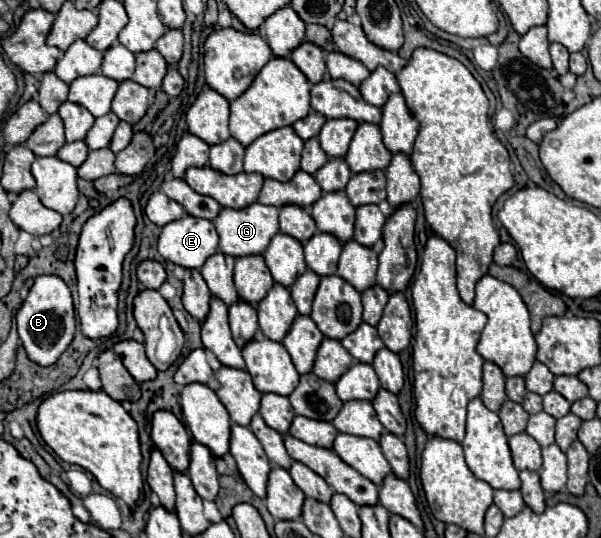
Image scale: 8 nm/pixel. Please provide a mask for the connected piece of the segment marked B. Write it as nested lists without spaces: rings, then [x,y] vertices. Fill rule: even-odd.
[[[52,274],[36,276],[24,304],[16,312],[16,320],[18,320],[20,340],[30,356],[30,360],[34,360],[36,364],[42,364],[42,366],[54,364],[58,360],[58,356],[68,348],[77,329],[72,295],[66,282]]]

